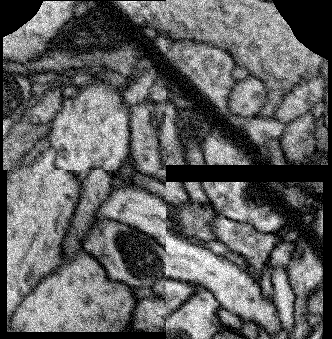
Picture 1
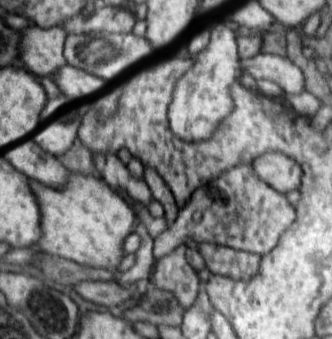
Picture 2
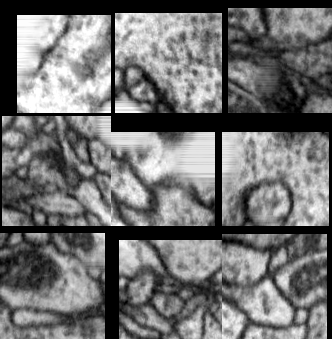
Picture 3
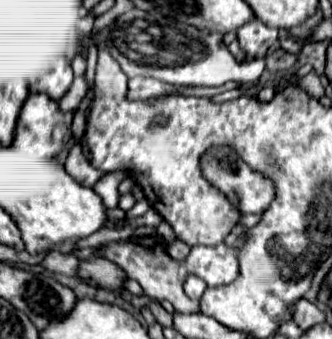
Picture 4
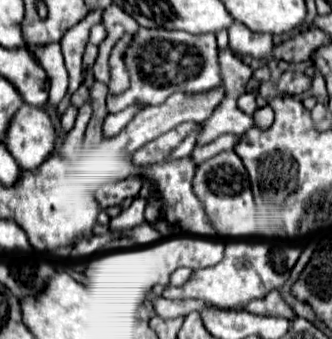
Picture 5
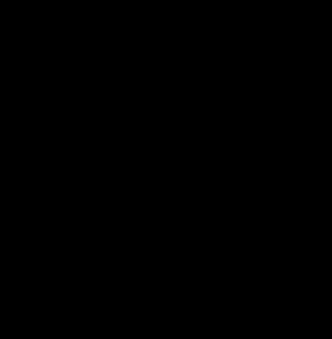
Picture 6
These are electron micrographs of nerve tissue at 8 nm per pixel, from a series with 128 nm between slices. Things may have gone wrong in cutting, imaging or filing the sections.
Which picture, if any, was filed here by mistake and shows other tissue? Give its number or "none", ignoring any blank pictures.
none

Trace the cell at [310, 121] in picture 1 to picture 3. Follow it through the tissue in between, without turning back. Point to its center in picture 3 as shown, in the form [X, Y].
[29, 276]

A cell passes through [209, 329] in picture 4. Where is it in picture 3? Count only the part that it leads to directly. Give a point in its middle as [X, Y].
[59, 203]

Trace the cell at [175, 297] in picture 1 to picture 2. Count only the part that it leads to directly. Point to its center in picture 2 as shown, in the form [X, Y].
[77, 83]

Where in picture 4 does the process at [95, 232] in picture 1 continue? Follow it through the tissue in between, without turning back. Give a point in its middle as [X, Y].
[41, 136]

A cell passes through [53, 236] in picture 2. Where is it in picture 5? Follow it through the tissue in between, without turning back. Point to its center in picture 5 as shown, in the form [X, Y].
[53, 204]

